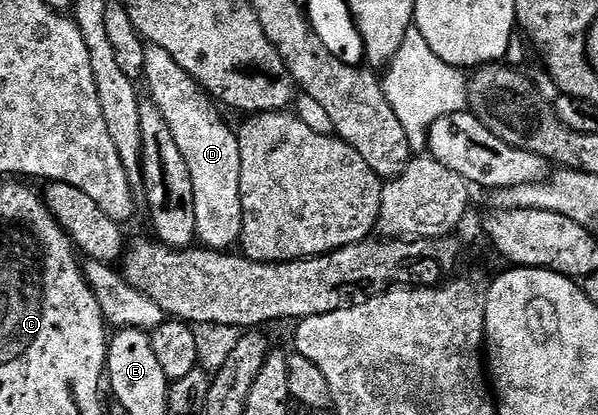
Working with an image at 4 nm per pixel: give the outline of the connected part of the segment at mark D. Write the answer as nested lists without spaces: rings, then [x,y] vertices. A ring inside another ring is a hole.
[[[146,46],[143,82],[148,83],[151,102],[156,103],[162,117],[166,117],[170,134],[186,160],[186,169],[190,169],[190,181],[194,181],[197,240],[214,251],[235,248],[242,233],[242,157],[237,132],[228,128],[208,92],[182,69],[182,65],[178,65],[178,61],[174,61],[174,57],[170,57],[170,53],[166,53],[166,49]]]

